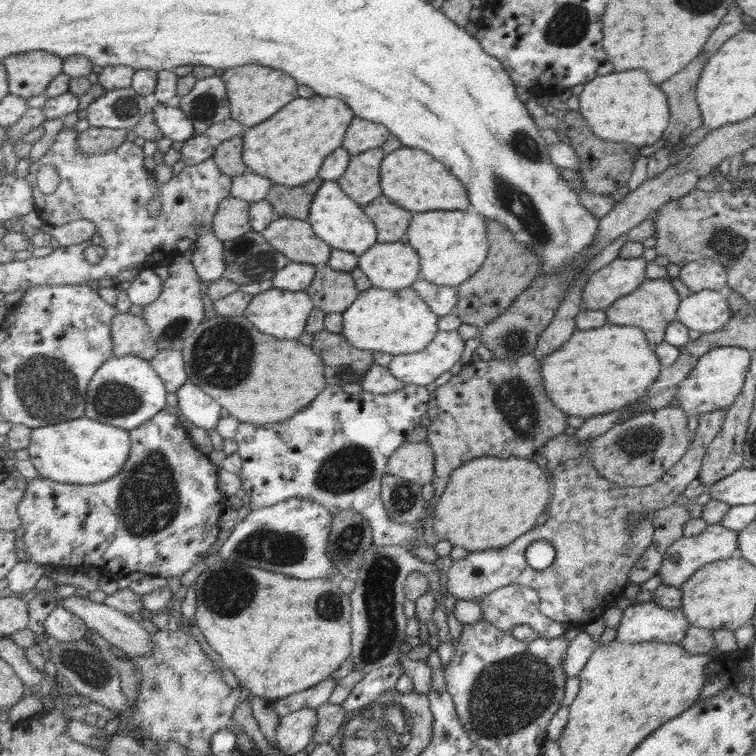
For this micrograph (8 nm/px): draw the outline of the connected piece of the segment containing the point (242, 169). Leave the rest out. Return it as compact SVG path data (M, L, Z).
M246 129L240 135L218 144L215 154L214 159L220 168L234 178L251 172L244 160L245 134Z

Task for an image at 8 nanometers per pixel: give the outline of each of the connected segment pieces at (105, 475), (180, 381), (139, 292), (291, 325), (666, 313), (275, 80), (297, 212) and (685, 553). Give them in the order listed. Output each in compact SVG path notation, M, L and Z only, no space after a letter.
M86 416L35 429L28 449L42 477L69 485L98 484L120 476L125 470L132 458L132 435L133 432L126 429Z
M182 347L163 349L156 358L151 360L151 363L157 373L167 382L170 393L178 393L180 388L190 381Z
M143 269L132 283L128 290L131 302L143 308L156 302L164 292L165 280L155 269Z
M271 288L257 294L245 314L261 331L281 339L298 340L304 332L315 312L315 301L307 291L294 292L282 288Z
M662 277L647 279L634 292L627 294L626 297L620 297L605 310L607 322L620 326L640 327L646 334L647 341L655 346L664 340L665 328L676 319L680 301L670 279Z
M240 66L236 70L227 69L222 77L228 87L228 98L231 102L233 118L246 129L258 126L278 114L285 106L301 96L302 86L286 74L284 70L276 70L270 66Z
M318 177L315 181L300 186L275 183L267 200L275 206L278 218L292 217L308 221L312 205L324 181L326 181L324 178Z
M720 524L709 525L704 532L696 536L683 537L673 542L664 553L657 575L661 578L661 584L680 587L701 566L709 562L732 558L736 552L738 531L724 529Z

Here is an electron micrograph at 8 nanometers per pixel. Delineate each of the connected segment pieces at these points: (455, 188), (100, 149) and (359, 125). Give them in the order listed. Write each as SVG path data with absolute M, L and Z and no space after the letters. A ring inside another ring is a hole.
M402 146L384 159L381 175L384 195L406 210L417 213L425 210L476 211L468 188L460 177L427 150Z
M90 126L79 135L80 153L106 154L116 151L128 140L130 129L113 129Z
M356 115L351 128L348 129L344 147L353 155L359 155L367 150L384 146L392 133L385 124Z

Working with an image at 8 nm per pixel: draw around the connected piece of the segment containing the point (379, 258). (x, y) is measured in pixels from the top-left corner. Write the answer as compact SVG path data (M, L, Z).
M378 242L360 256L359 267L370 277L374 287L402 290L420 280L423 258L410 243Z

